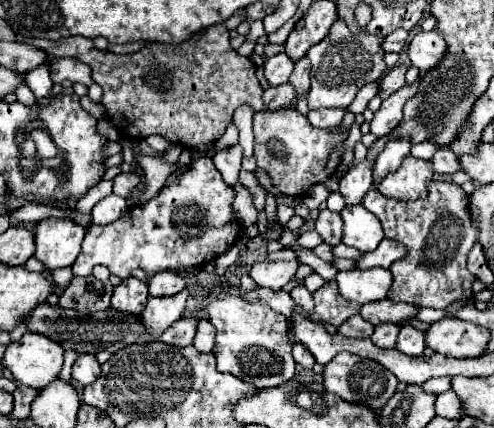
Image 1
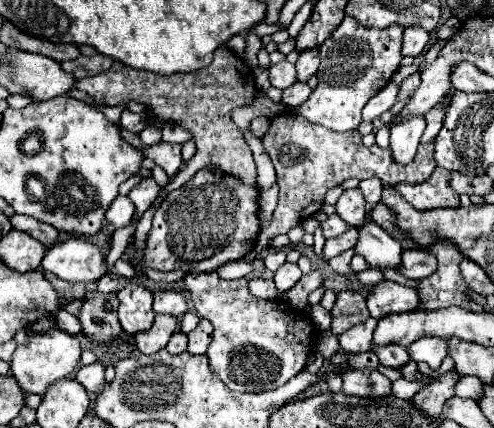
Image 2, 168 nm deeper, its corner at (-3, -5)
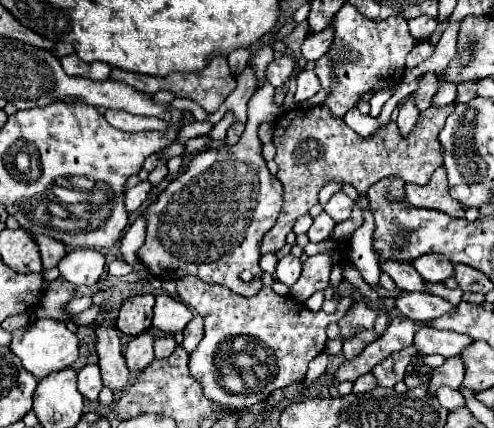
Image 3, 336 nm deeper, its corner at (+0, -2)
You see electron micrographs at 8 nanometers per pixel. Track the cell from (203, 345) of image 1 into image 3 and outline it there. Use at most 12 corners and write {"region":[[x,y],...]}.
{"region":[[195,315],[185,327],[183,349],[191,353],[201,337],[203,323],[201,317]]}

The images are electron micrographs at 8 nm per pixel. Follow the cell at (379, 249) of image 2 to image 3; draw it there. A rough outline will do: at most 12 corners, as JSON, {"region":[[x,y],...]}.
{"region":[[381,261],[383,273],[401,291],[423,291],[425,281],[411,263]]}

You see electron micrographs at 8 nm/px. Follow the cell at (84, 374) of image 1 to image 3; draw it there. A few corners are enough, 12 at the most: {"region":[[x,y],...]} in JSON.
{"region":[[99,365],[79,371],[79,393],[97,401],[101,387]]}

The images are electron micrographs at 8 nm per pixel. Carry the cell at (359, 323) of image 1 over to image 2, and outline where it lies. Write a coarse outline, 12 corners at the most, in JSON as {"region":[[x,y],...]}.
{"region":[[376,320],[354,326],[340,336],[346,352],[368,352]]}

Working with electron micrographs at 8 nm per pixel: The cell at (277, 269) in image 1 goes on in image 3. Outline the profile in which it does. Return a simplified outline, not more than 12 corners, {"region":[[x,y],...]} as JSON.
{"region":[[285,255],[275,277],[291,287],[301,275],[301,259]]}

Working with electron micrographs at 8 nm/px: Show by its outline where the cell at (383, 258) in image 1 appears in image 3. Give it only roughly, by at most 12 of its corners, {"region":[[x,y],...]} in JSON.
{"region":[[429,253],[413,259],[425,281],[445,281],[453,263],[445,255]]}

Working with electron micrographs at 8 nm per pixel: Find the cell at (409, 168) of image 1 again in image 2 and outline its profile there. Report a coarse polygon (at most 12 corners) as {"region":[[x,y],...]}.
{"region":[[436,168],[428,182],[394,186],[416,210],[458,208],[450,172]]}

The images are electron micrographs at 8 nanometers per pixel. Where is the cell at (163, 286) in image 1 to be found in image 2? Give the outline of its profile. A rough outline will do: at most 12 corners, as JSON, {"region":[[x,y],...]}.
{"region":[[154,292],[154,312],[182,318],[188,312],[178,292]]}

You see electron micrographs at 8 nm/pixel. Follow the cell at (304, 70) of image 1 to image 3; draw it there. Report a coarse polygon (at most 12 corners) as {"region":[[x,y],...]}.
{"region":[[333,27],[309,33],[301,55],[305,61],[323,57],[333,41]]}

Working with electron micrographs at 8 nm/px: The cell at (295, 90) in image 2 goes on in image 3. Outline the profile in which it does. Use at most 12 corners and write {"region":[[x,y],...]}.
{"region":[[313,71],[297,73],[295,103],[311,99],[319,91]]}

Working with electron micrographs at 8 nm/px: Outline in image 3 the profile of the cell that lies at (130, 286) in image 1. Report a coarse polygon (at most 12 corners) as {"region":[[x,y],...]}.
{"region":[[131,295],[117,315],[117,329],[139,335],[151,327],[153,295]]}

